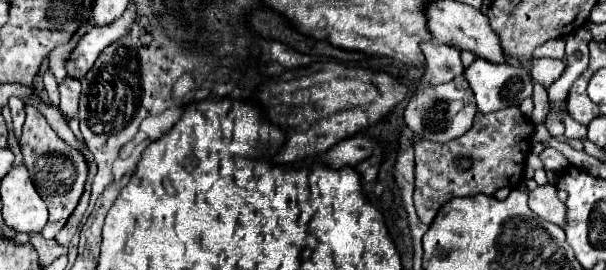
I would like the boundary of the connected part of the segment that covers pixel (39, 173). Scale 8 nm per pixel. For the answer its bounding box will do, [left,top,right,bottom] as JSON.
[19,106,87,238]

